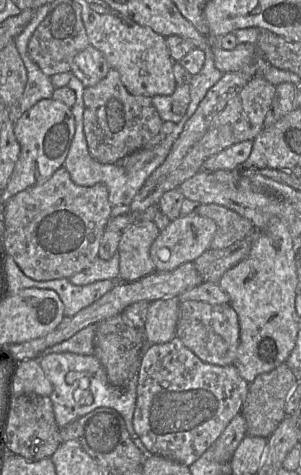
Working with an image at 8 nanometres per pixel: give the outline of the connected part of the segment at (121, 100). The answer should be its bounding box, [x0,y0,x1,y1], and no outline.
[83,68,163,163]

